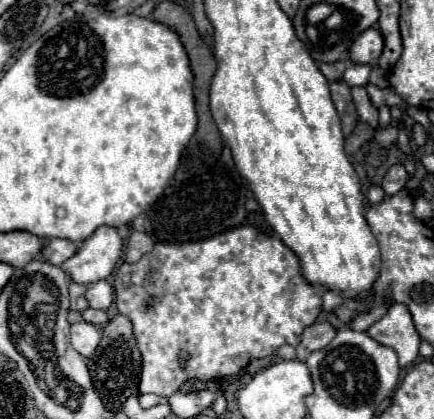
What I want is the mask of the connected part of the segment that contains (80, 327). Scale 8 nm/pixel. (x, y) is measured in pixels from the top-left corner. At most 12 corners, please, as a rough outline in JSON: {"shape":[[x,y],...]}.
{"shape":[[85,321],[71,325],[71,345],[91,357],[101,331]]}

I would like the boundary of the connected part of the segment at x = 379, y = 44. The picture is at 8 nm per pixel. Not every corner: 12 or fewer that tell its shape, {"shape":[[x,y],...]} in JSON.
{"shape":[[367,29],[349,55],[355,63],[375,65],[383,53],[383,33]]}

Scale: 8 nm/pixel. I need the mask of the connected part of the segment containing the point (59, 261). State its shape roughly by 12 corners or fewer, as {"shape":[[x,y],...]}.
{"shape":[[49,239],[41,259],[63,265],[79,243]]}

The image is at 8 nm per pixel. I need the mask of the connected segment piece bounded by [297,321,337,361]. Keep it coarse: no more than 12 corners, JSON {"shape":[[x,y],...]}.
{"shape":[[327,321],[313,323],[301,335],[297,359],[327,347],[337,329]]}

